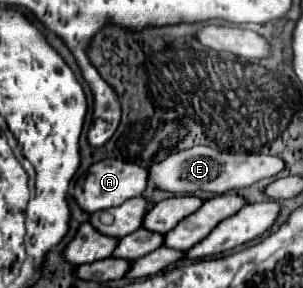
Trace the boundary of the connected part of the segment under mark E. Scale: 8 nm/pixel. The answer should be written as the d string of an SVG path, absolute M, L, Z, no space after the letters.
M193 146L187 150L179 150L169 154L165 160L149 166L149 184L159 190L171 192L173 196L187 196L199 190L211 194L225 194L235 188L251 186L263 178L277 176L283 170L283 162L277 156L263 156L263 154L229 154L219 152L209 146Z

